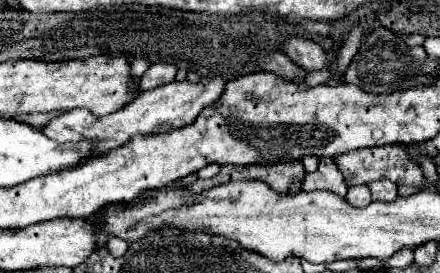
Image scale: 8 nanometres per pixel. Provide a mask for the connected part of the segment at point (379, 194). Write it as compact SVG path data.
M379 180L379 182L371 182L367 184L371 188L371 194L375 200L381 200L381 202L393 202L399 198L399 192L397 192L397 186L389 180Z

